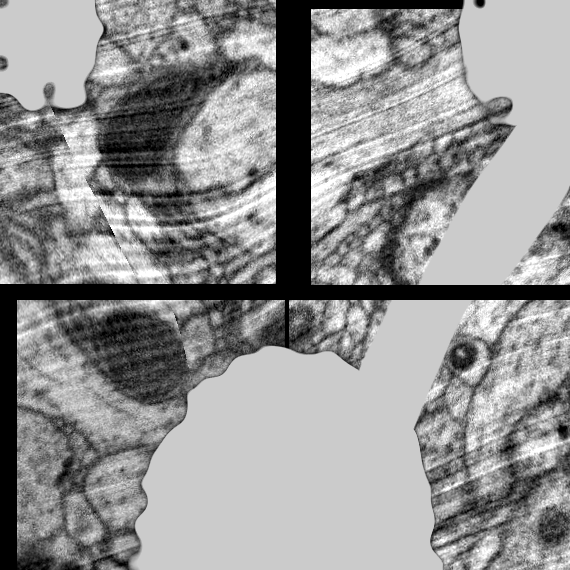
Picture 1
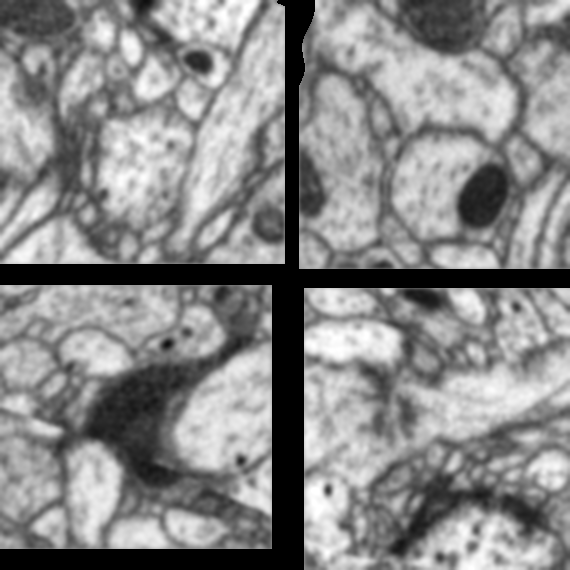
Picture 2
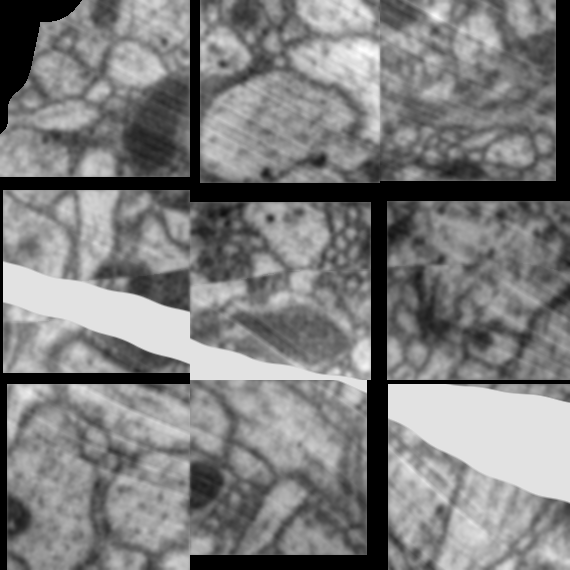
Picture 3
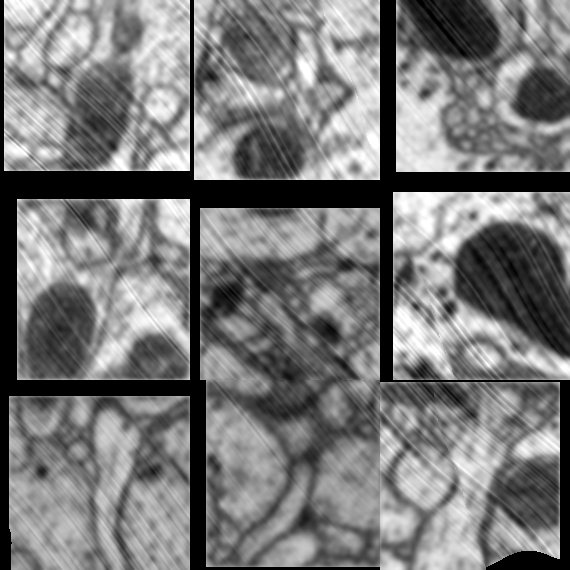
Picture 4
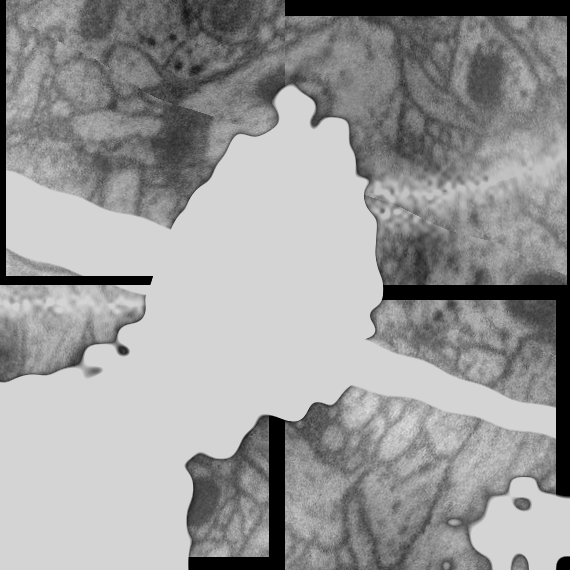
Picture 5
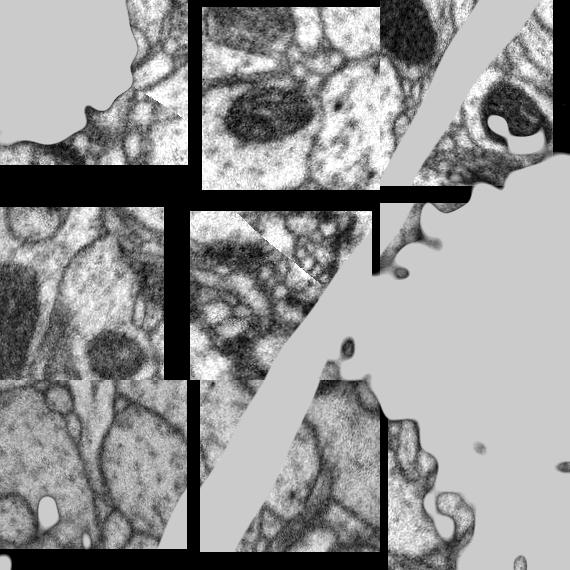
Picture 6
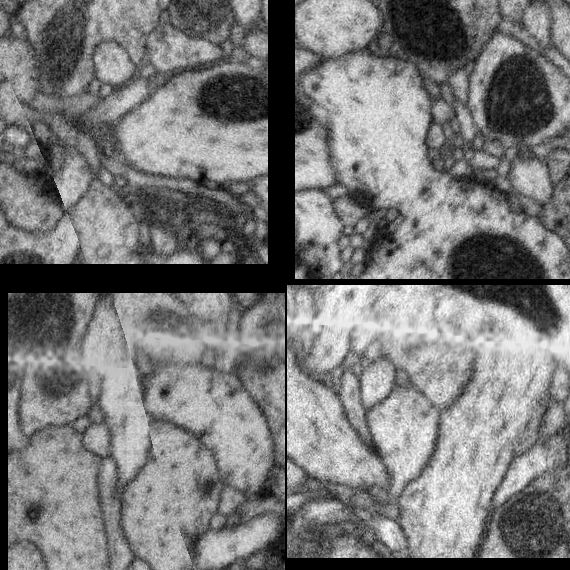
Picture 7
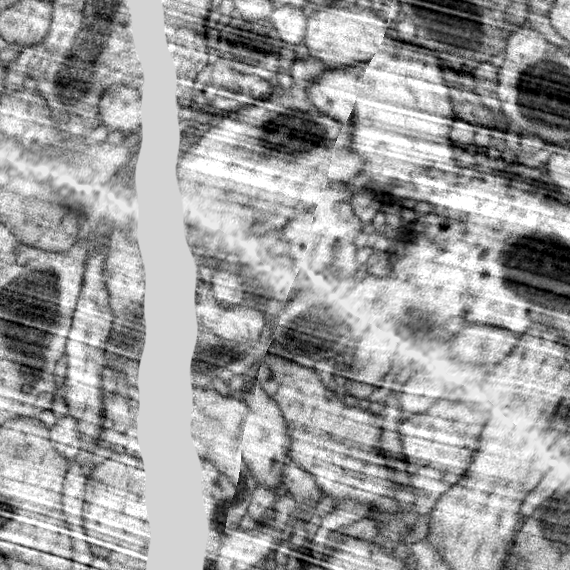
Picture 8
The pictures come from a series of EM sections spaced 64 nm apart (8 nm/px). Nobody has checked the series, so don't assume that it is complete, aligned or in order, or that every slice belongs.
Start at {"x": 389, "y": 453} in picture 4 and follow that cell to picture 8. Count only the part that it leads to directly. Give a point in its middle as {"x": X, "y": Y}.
{"x": 422, "y": 390}

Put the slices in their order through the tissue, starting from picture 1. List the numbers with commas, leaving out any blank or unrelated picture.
1, 2, 3, 5, 8, 7, 6, 4

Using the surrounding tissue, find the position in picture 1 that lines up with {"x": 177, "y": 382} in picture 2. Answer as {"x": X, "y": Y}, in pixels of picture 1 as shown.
{"x": 179, "y": 98}

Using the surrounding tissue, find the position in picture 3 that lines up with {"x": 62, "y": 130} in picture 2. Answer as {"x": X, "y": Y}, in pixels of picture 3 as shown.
{"x": 323, "y": 433}

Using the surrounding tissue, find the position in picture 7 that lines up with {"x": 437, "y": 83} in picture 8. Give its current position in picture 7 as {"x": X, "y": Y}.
{"x": 415, "y": 90}

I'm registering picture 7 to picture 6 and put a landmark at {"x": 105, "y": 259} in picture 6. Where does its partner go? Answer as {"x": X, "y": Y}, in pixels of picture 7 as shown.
{"x": 98, "y": 208}

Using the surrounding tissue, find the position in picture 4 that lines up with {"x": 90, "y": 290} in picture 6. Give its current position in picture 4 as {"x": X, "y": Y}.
{"x": 143, "y": 302}

